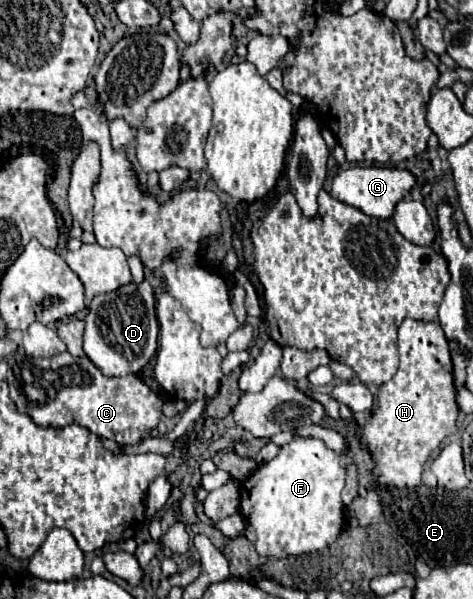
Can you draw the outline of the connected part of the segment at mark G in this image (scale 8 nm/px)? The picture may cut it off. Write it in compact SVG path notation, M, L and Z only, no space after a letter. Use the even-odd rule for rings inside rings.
M349 167L333 177L330 195L335 199L357 207L365 215L391 219L395 205L413 189L417 179L407 169L393 169L393 167Z

